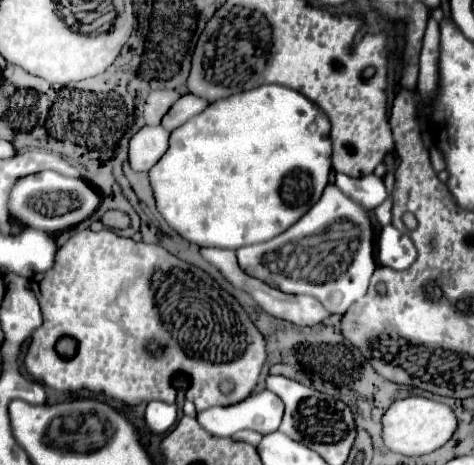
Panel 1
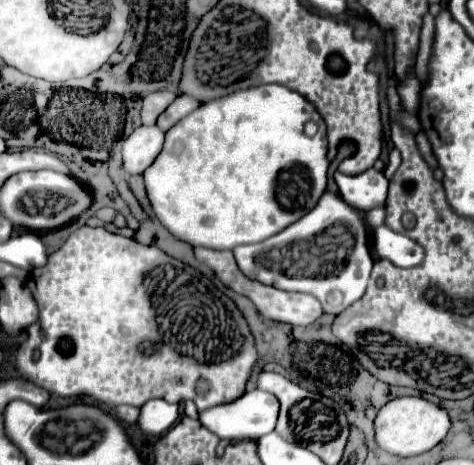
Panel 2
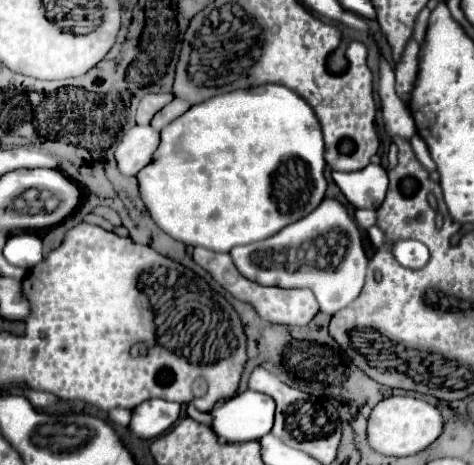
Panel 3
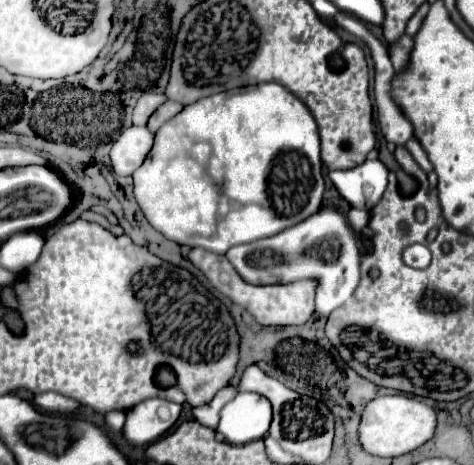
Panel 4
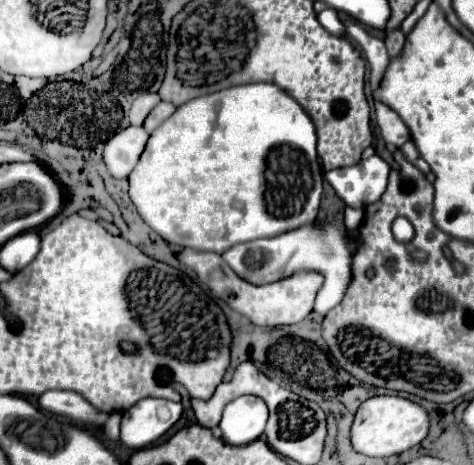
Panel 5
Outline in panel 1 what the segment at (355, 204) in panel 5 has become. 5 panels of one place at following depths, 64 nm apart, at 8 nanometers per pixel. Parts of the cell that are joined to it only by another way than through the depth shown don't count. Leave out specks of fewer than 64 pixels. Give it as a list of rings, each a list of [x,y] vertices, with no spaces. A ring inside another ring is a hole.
[[[336,174],[336,186],[352,200],[366,206],[368,210],[374,210],[376,206],[380,206],[388,196],[382,178],[374,174],[368,174],[362,178],[350,178],[346,174]]]

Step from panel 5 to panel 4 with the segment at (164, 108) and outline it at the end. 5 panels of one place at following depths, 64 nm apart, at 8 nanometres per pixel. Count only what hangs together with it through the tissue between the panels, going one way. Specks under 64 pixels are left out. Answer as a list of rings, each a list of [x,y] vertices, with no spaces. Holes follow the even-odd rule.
[[[168,100],[168,104],[162,104],[162,106],[150,116],[150,120],[148,120],[148,130],[150,130],[150,132],[156,132],[164,122],[168,122],[170,118],[174,118],[182,108],[184,108],[184,104],[178,104],[178,102]]]

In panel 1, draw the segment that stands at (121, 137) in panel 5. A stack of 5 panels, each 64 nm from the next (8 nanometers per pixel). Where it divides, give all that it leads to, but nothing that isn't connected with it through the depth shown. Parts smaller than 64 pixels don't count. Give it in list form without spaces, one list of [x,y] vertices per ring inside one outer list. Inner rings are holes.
[[[144,126],[130,140],[130,166],[136,172],[148,172],[168,150],[170,132],[162,126]]]

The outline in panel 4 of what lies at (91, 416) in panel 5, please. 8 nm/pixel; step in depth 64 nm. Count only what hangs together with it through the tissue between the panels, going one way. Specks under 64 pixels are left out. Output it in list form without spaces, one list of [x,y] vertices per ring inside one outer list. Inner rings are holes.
[[[56,392],[36,394],[33,402],[41,409],[54,410],[54,412],[74,412],[78,408],[76,400],[70,400],[70,398],[62,396],[62,394],[56,394]]]

